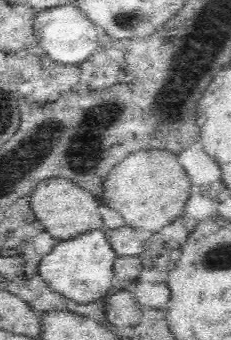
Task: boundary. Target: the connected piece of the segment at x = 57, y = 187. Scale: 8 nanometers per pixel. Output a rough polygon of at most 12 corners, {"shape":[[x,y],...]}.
{"shape":[[43,180],[31,208],[60,241],[104,227],[95,196]]}

